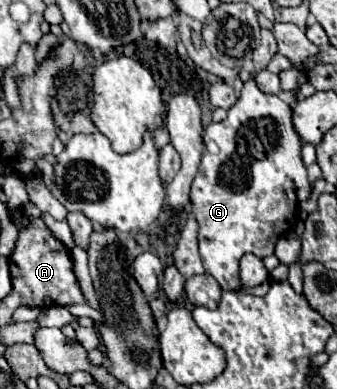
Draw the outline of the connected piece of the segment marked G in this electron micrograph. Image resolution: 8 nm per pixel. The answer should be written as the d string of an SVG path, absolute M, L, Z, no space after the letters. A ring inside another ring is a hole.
M261 31L261 45L253 51L253 65L255 71L251 73L249 81L243 83L239 101L229 109L227 119L217 123L219 139L213 137L219 145L219 153L213 155L209 151L203 153L199 171L195 175L191 187L191 213L199 227L199 255L203 259L203 267L209 275L217 279L221 289L233 291L239 287L239 259L245 253L253 253L259 259L265 259L275 251L275 243L281 235L291 231L297 219L297 187L309 185L307 171L301 161L301 139L291 121L291 107L281 101L277 95L267 95L259 91L255 85L255 75L263 71L271 57L277 53L277 43L271 31Z

